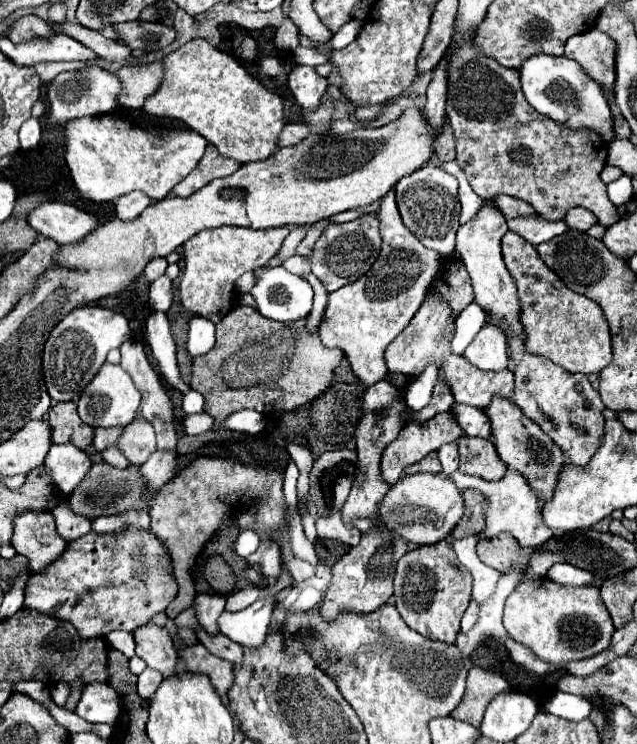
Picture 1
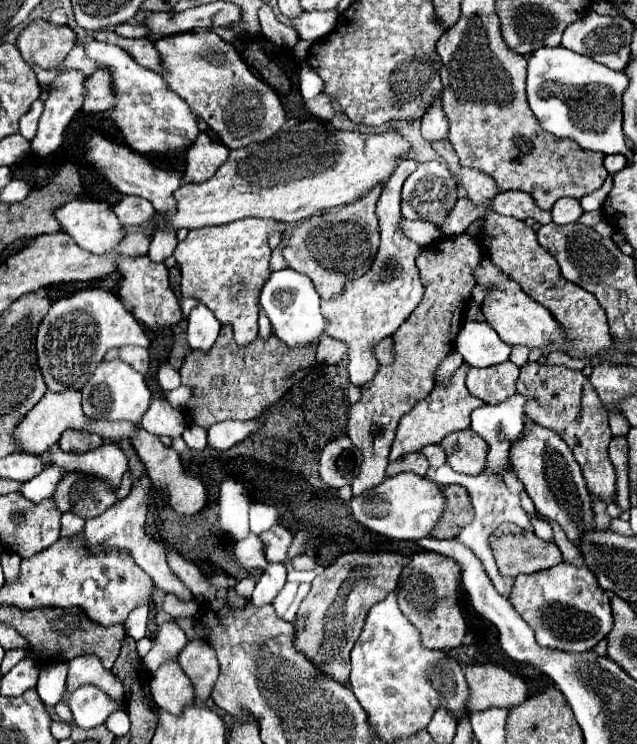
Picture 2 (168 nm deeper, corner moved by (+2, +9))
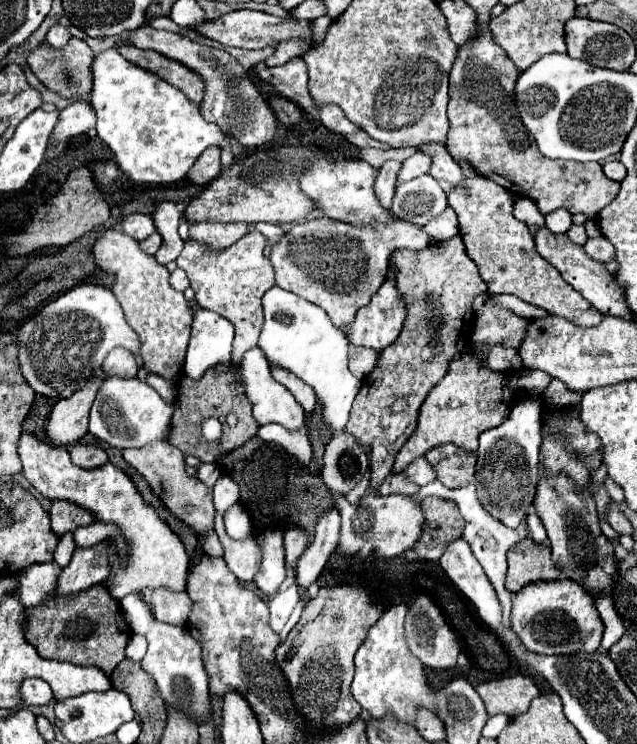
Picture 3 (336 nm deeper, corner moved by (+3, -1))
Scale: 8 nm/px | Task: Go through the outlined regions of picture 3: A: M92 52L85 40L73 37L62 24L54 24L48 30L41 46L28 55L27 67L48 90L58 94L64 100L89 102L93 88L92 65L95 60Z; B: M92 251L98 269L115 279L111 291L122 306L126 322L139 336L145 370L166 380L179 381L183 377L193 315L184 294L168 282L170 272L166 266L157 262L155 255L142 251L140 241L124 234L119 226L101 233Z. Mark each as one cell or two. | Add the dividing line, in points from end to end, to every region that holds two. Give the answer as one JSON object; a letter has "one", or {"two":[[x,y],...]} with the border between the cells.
{"A":{"two":[[73,37],[61,48],[42,43]]},"B":"one"}

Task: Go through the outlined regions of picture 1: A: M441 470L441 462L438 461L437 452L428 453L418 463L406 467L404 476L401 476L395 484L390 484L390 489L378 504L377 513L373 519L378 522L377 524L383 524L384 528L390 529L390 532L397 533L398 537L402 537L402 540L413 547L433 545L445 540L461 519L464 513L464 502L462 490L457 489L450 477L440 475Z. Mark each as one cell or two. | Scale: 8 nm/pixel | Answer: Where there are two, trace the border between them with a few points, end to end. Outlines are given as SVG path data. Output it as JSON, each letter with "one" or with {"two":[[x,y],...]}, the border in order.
{"A":{"two":[[439,474],[419,472],[404,475]]}}

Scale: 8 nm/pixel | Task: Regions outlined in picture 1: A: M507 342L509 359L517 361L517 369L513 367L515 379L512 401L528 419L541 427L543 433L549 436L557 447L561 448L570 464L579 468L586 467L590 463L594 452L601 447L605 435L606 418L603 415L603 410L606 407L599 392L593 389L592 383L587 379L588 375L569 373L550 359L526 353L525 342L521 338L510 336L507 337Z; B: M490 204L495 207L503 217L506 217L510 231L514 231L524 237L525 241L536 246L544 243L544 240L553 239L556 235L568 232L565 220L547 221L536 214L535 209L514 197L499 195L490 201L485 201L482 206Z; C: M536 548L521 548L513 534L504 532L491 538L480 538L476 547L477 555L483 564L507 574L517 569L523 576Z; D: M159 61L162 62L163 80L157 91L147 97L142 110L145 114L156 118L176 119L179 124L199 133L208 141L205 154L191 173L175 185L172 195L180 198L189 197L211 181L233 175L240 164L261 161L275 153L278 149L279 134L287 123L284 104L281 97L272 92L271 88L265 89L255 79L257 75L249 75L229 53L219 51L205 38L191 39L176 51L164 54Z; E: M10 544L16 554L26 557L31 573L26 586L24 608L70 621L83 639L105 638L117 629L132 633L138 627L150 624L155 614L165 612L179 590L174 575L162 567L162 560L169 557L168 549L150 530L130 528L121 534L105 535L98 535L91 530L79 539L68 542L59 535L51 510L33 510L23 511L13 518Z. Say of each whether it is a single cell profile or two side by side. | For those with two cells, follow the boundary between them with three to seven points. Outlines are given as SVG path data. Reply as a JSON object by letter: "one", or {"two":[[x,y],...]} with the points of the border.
{"A":"one","B":{"two":[[536,215],[518,216],[507,221]]},"C":"one","D":{"two":[[208,143],[210,142],[219,152],[229,156],[239,164]]},"E":{"two":[[68,542],[55,560],[45,568],[31,573]]}}

